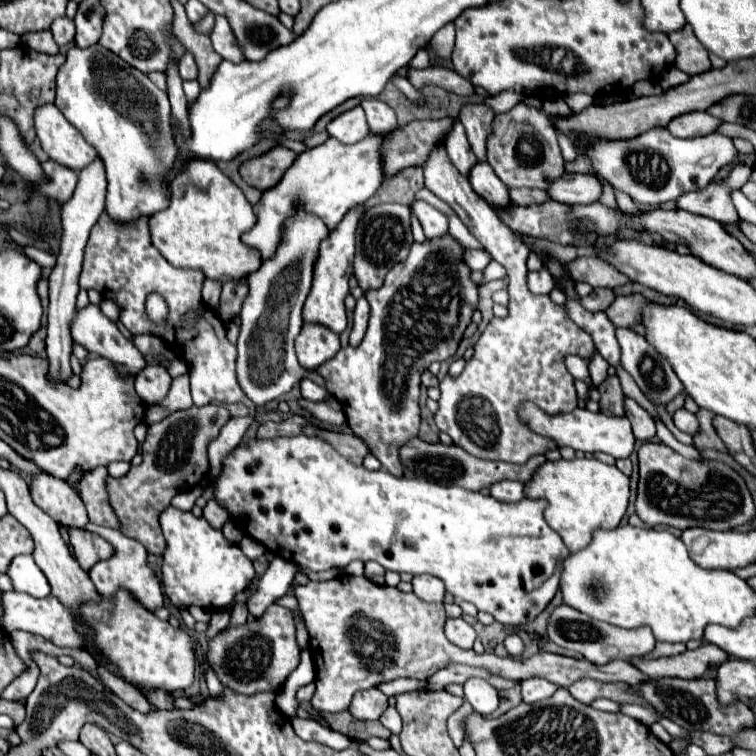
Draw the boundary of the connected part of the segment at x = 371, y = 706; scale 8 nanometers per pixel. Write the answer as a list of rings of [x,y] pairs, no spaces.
[[[370,688],[370,690],[358,692],[352,698],[352,704],[348,710],[358,720],[378,720],[386,708],[388,708],[388,698],[378,688]]]

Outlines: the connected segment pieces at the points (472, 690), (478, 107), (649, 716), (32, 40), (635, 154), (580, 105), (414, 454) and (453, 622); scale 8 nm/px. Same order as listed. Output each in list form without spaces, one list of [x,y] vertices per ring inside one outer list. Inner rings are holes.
[[[484,678],[466,680],[464,698],[482,716],[488,716],[488,714],[492,714],[498,708],[498,690],[492,688]]]
[[[466,104],[460,110],[458,120],[464,124],[468,142],[478,158],[478,162],[486,162],[486,140],[490,136],[490,122],[494,120],[494,112],[484,104]]]
[[[620,704],[620,712],[640,720],[642,724],[650,726],[652,722],[656,722],[658,718],[658,712],[652,708],[652,706],[636,706],[636,704]]]
[[[50,30],[24,34],[24,36],[22,36],[22,44],[34,48],[36,52],[44,52],[44,54],[56,54],[56,52],[58,52],[58,44],[54,42]]]
[[[652,128],[632,140],[596,140],[584,154],[590,156],[596,176],[644,206],[670,202],[684,192],[708,186],[724,164],[740,156],[732,140],[718,132],[696,138],[676,138],[666,128]]]
[[[564,94],[564,102],[570,106],[572,112],[580,112],[594,104],[594,98],[588,94]]]
[[[410,438],[402,448],[400,448],[400,462],[404,468],[406,478],[424,478],[436,484],[446,484],[446,486],[460,486],[466,490],[480,490],[484,486],[492,486],[498,480],[518,480],[522,484],[528,484],[534,476],[534,472],[544,464],[544,456],[532,456],[526,464],[508,464],[508,462],[492,462],[492,460],[482,460],[476,456],[470,456],[466,450],[458,446],[444,446],[442,442],[438,444],[428,444],[420,438]]]
[[[446,618],[444,634],[450,642],[458,644],[460,648],[472,648],[476,640],[476,632],[470,624],[466,624],[462,618]]]

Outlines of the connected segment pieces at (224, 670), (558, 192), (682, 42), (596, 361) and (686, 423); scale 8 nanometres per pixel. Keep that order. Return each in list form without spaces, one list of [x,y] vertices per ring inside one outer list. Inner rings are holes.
[[[268,606],[266,612],[252,624],[230,628],[208,642],[208,662],[214,666],[220,682],[240,694],[256,694],[264,690],[280,690],[288,674],[300,662],[296,644],[296,628],[292,612],[282,606]]]
[[[566,172],[550,184],[548,194],[562,204],[592,204],[602,196],[602,182],[594,174]]]
[[[690,24],[680,28],[678,32],[668,32],[668,38],[672,40],[672,44],[676,46],[676,52],[678,52],[676,62],[674,62],[676,68],[684,70],[690,76],[702,74],[712,68],[710,58],[708,58],[708,50],[698,42]]]
[[[596,352],[596,354],[590,358],[590,374],[592,374],[594,386],[598,386],[598,384],[606,378],[606,370],[608,370],[606,360],[602,360],[602,356],[598,356],[598,352]]]
[[[678,408],[678,410],[674,412],[672,420],[674,420],[676,428],[680,428],[680,430],[686,432],[686,434],[694,434],[694,432],[698,430],[698,420],[696,420],[696,416],[690,414],[686,408]]]

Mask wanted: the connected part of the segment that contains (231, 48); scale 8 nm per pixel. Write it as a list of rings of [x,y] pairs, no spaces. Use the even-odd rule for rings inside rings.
[[[216,16],[216,24],[214,24],[210,40],[212,40],[214,50],[224,60],[230,60],[230,62],[242,62],[244,60],[242,58],[242,48],[238,48],[238,40],[234,40],[234,32],[232,32],[226,18]]]

